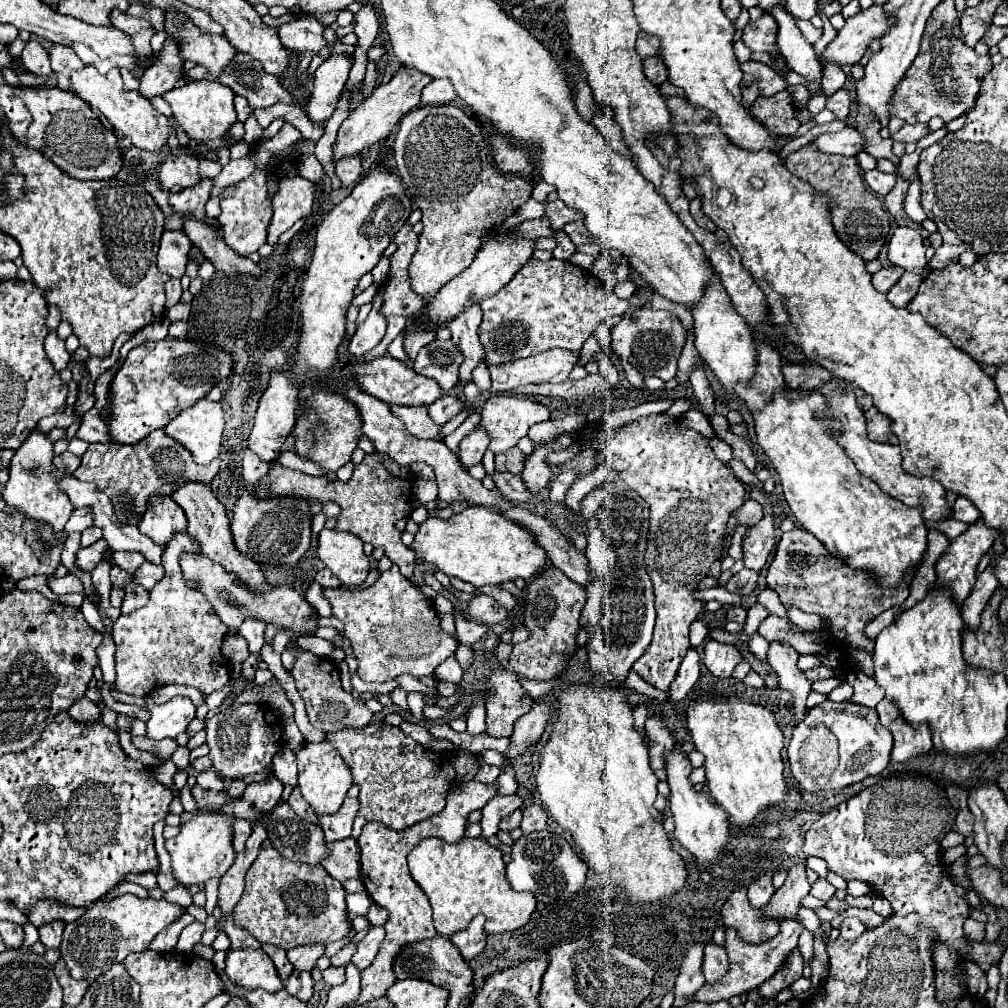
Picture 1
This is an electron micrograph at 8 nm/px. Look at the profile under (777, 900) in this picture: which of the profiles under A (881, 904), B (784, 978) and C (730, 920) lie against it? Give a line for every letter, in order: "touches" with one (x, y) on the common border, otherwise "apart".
A: apart
B: apart
C: touches (768, 918)

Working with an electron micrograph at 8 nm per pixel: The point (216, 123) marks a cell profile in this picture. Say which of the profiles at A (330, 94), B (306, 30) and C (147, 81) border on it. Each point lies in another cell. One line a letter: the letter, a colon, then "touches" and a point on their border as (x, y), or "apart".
A: apart
B: apart
C: touches (172, 88)

